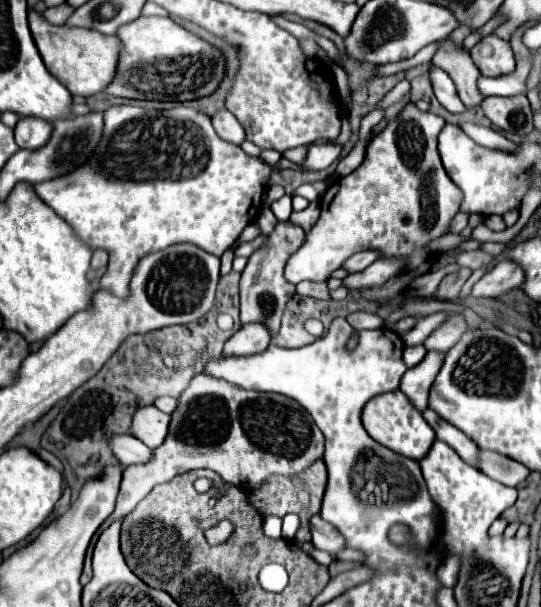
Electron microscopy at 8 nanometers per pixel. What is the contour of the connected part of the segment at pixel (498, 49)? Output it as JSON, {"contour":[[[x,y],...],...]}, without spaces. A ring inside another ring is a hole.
{"contour":[[[495,34],[485,36],[477,46],[471,48],[473,60],[483,76],[505,76],[515,72],[515,58],[511,44]]]}

